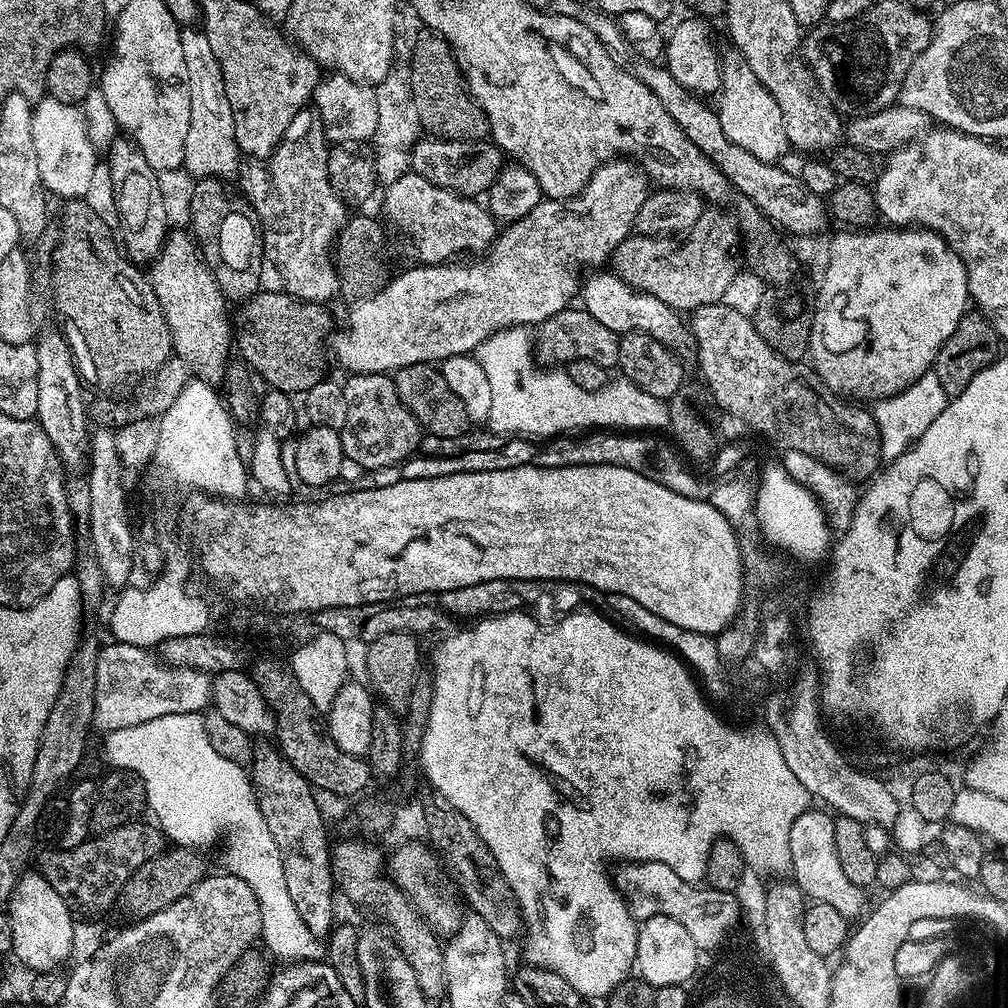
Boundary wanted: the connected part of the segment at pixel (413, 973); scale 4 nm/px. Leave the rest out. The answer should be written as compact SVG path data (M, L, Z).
M367 839L358 840L340 840L331 845L330 855L332 857L332 879L356 904L361 904L364 908L369 908L378 919L384 920L383 927L390 933L393 943L396 944L402 958L406 958L408 963L408 972L411 979L422 990L425 1000L435 1002L436 999L445 995L444 986L444 955L441 941L436 941L437 933L431 927L427 928L423 924L421 913L417 912L415 904L411 899L389 877L386 875L386 856L380 853Z

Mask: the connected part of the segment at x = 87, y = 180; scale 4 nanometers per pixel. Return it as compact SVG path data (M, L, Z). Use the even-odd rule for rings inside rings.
M45 95L32 109L32 129L34 155L38 158L38 174L45 193L53 197L64 196L65 201L87 197L96 180L98 151L87 136L87 118L83 107L63 104Z

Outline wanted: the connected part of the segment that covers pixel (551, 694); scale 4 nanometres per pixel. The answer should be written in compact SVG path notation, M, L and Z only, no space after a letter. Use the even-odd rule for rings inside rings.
M575 610L567 615L561 615L555 621L553 628L544 629L539 624L537 617L524 612L501 611L499 614L489 615L475 621L476 628L468 628L465 632L456 632L445 635L445 640L436 648L432 656L432 701L428 721L424 727L424 737L421 742L418 767L424 771L428 784L444 796L443 803L454 812L464 815L470 822L482 842L492 852L497 860L497 866L508 883L509 890L519 904L520 919L522 921L522 941L524 940L524 956L533 968L545 968L551 972L557 972L578 995L585 998L597 998L613 992L620 984L629 979L628 971L633 971L636 962L636 933L637 921L633 920L619 892L616 891L613 881L604 873L603 860L618 862L622 856L644 856L639 852L638 846L632 844L632 832L636 832L636 824L660 824L660 812L672 804L676 808L676 824L704 824L704 832L708 836L716 836L729 840L737 851L740 852L741 861L760 872L768 872L776 868L780 863L787 861L788 857L788 831L791 824L798 816L807 812L810 808L810 795L806 788L794 778L793 771L786 766L782 753L778 750L778 744L772 734L764 726L758 728L731 728L724 720L719 720L718 710L712 706L710 700L730 702L736 712L742 712L744 720L748 724L759 723L760 714L766 708L765 699L772 692L770 684L774 684L776 678L771 674L766 664L758 662L760 652L756 648L742 650L736 654L724 654L720 648L722 638L738 626L742 620L742 614L738 610L735 616L722 624L722 630L717 634L699 634L692 631L694 646L712 646L706 652L698 652L698 658L712 658L702 662L714 662L710 668L698 673L706 691L702 693L696 689L692 681L693 673L687 667L676 665L677 657L671 651L663 647L644 648L640 640L628 640L624 632L619 632L604 616L599 616L599 611Z

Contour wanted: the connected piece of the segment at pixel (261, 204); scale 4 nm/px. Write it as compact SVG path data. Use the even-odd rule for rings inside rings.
M315 131L309 134L308 144L297 150L296 156L300 160L281 151L280 161L272 158L267 162L249 163L252 165L243 169L242 181L244 180L244 188L248 191L246 200L258 221L259 235L264 235L264 252L284 283L281 284L283 291L305 302L328 302L332 295L335 297L340 291L340 280L336 277L336 267L330 253L336 243L336 236L340 233L340 227L345 222L346 206L336 197L336 191L332 188L326 137L323 131Z

